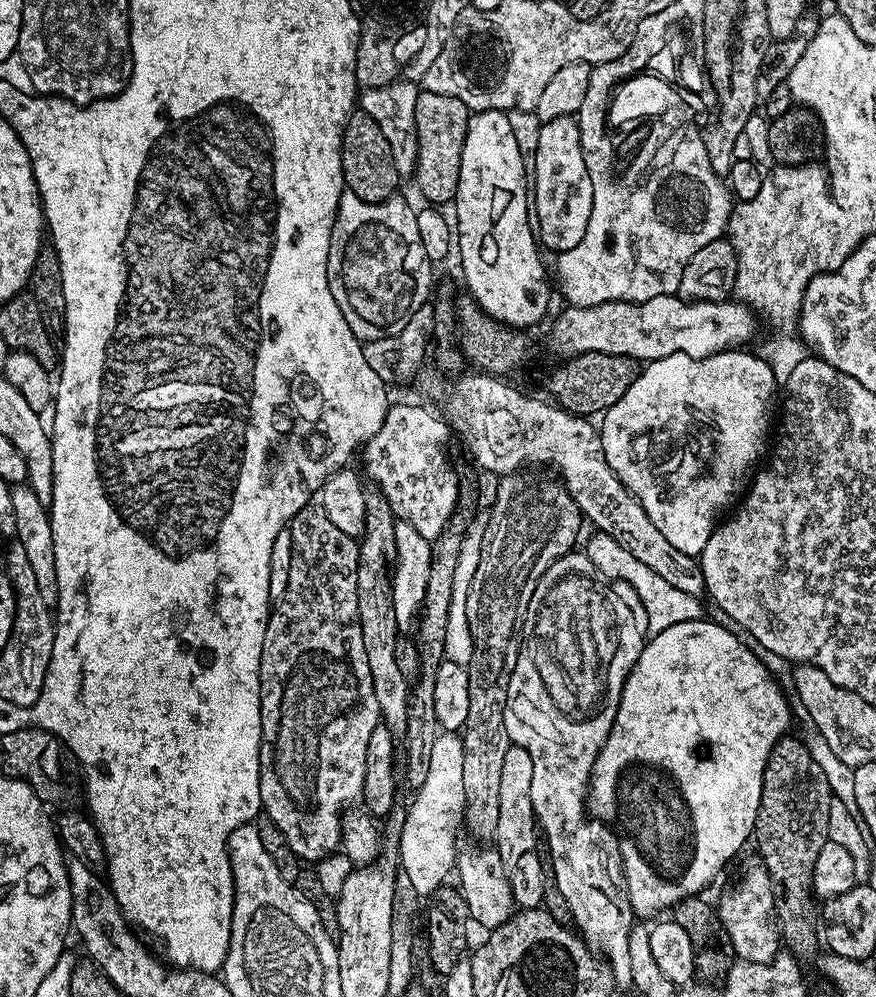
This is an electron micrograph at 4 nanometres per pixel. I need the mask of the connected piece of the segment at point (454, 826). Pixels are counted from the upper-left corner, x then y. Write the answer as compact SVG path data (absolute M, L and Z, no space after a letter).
M440 734L434 742L431 753L430 774L420 788L415 789L412 805L407 805L404 814L404 825L400 831L400 850L398 853L399 867L405 868L411 879L417 897L427 898L434 894L434 890L445 887L444 880L453 875L456 867L458 847L456 848L456 831L462 828L464 821L464 803L466 794L462 786L462 754L464 741L456 734Z

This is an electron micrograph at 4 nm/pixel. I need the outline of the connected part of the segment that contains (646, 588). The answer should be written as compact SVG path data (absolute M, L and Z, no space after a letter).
M595 531L584 546L585 555L590 558L600 575L609 582L628 582L635 594L637 601L643 606L643 612L647 618L648 636L660 634L670 626L678 625L679 622L694 621L701 619L703 615L699 603L701 601L690 594L681 592L675 586L671 586L656 574L649 566L639 562L628 549L622 548L614 538L602 531Z

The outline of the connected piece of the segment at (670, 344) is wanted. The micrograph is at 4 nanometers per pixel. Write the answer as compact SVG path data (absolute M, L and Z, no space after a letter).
M679 295L659 296L646 302L631 304L625 300L615 300L589 308L565 307L565 312L552 324L552 348L560 358L581 356L587 352L601 352L611 356L630 356L637 362L661 360L670 354L686 354L695 360L705 360L719 352L739 349L756 332L757 313L735 298L706 302L686 300Z

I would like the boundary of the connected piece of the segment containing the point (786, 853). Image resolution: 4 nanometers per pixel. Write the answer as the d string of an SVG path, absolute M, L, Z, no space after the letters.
M789 734L784 739L779 740L774 746L774 750L770 754L770 758L766 762L766 770L764 771L764 777L762 778L762 798L760 799L760 805L758 806L758 818L756 819L756 831L754 833L754 845L760 851L759 859L762 861L764 869L770 874L770 882L772 883L772 893L774 894L774 906L776 911L774 913L776 922L778 925L778 931L783 947L787 949L791 955L797 958L805 958L804 956L812 956L819 948L822 948L822 936L818 931L818 904L812 901L814 897L814 885L812 879L814 878L814 862L818 862L818 853L822 851L822 846L830 838L828 827L832 821L832 801L833 792L830 788L830 784L826 780L826 776L822 772L818 763L814 762L814 759L807 752L807 746L804 741L797 738L795 735Z

